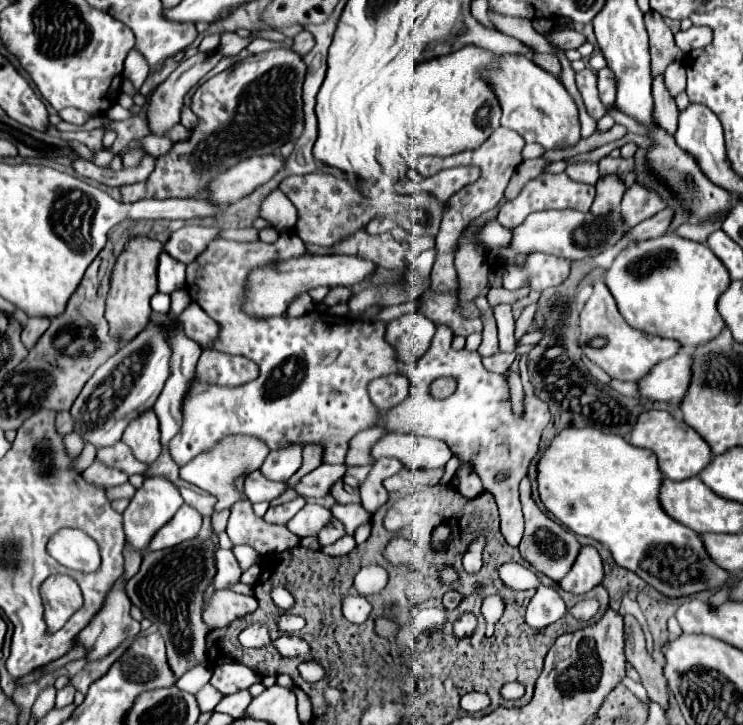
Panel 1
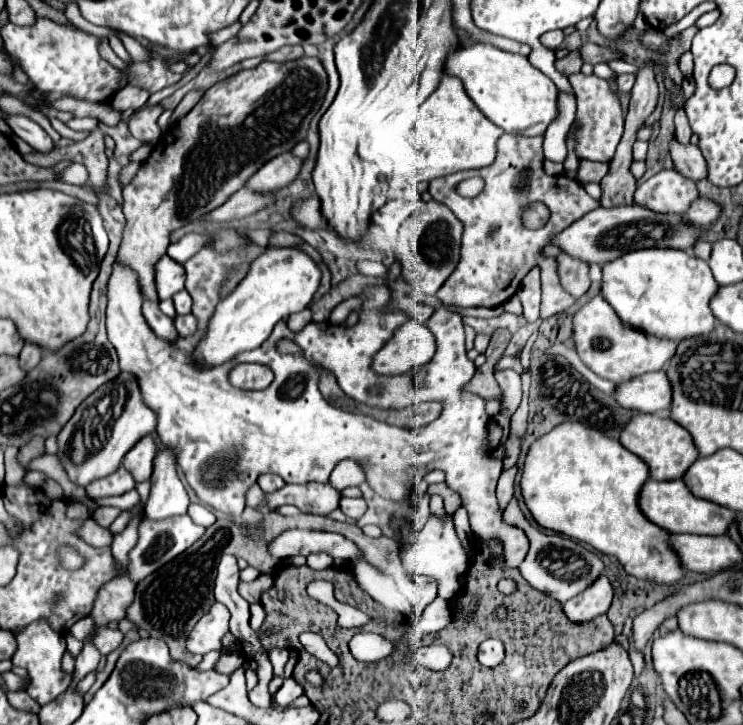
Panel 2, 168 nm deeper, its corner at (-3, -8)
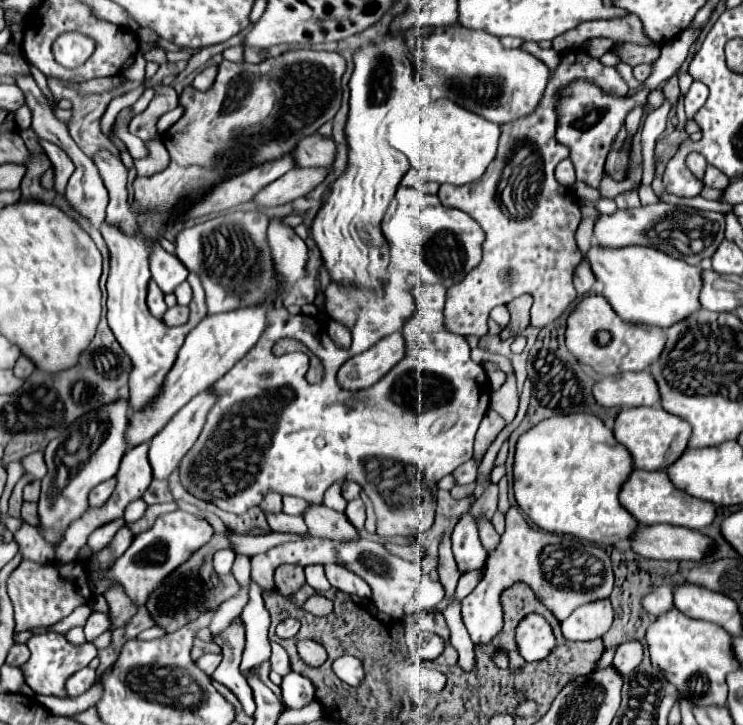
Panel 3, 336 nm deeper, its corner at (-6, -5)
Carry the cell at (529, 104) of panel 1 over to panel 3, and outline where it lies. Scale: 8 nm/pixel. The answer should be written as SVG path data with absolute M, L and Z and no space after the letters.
M461 25L451 27L439 27L431 37L423 41L423 45L415 51L415 65L417 65L417 77L421 77L421 85L431 89L433 99L447 97L451 101L457 101L457 105L485 117L487 121L493 121L497 125L511 123L519 117L531 115L537 105L543 99L545 87L549 83L549 67L535 59L533 55L521 51L521 49L505 49L499 39L485 31L471 31Z

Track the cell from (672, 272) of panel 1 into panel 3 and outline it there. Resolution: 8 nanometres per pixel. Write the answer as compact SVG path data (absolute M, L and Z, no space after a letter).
M591 245L587 259L595 277L603 283L603 297L623 321L669 329L701 309L701 267L689 265L653 247L601 249L599 245Z

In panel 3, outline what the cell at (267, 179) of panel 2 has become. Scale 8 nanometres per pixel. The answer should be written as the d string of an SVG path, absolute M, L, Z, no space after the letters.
M309 135L297 143L291 151L293 163L297 169L307 167L329 167L335 155L335 145L331 139L323 139L319 135Z

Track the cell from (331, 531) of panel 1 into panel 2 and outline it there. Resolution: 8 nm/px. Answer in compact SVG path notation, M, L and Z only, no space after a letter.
M310 554L306 560L306 566L310 566L312 570L324 570L334 566L334 560L328 554Z

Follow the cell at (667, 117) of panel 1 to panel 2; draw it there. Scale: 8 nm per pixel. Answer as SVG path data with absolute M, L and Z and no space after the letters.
M672 140L670 144L670 152L672 152L672 160L674 160L674 166L676 170L690 178L690 180L706 180L706 160L700 152L700 148L688 144L688 146L682 146L680 142Z

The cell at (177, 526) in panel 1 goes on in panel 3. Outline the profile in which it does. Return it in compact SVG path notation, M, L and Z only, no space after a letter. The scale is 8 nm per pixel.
M173 511L167 515L157 517L155 525L139 535L133 537L131 547L113 563L113 567L97 581L97 577L91 577L91 585L93 585L93 593L101 595L105 593L105 589L109 587L111 581L119 581L125 589L125 593L131 597L131 601L135 605L143 605L149 597L149 593L173 571L177 569L177 565L181 565L183 561L189 559L189 555L193 551L197 551L201 545L205 545L213 535L213 527L191 515L185 511Z

